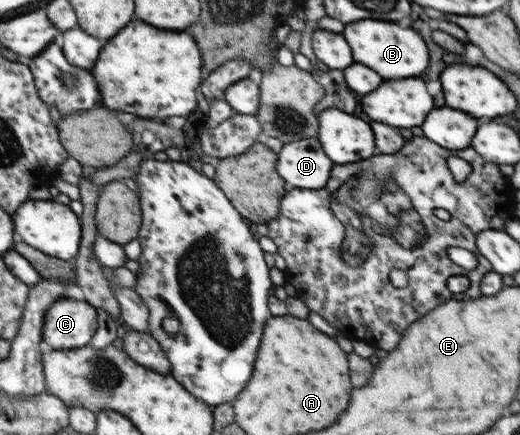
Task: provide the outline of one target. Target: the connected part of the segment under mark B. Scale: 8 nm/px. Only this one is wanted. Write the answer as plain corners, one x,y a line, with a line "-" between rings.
363,19
359,22
344,24
342,37
347,41
357,63
363,63
377,71
383,79
403,79
417,77
427,67
427,43
415,29
399,27
397,23
383,23
375,19

